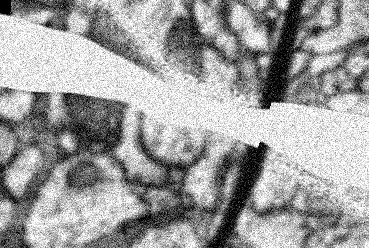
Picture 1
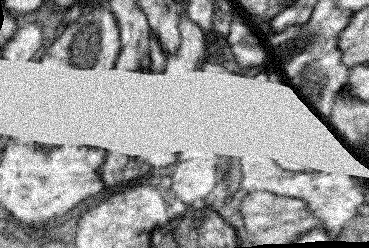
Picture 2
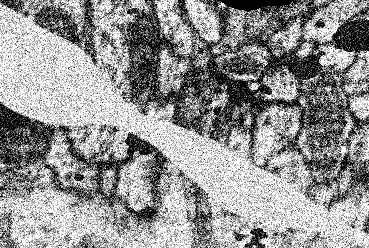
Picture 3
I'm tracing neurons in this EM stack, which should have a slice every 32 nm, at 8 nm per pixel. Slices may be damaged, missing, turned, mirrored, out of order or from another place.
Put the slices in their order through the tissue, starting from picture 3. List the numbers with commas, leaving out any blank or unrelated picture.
3, 1, 2

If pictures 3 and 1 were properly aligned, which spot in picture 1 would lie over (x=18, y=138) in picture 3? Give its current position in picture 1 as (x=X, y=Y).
(x=92, y=103)

